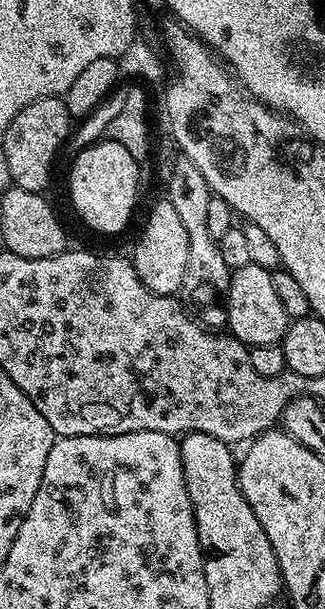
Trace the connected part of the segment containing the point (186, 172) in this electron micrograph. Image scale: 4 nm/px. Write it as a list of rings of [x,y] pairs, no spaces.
[[[183,156],[178,160],[170,174],[170,183],[167,184],[164,194],[169,198],[172,208],[176,208],[188,236],[188,268],[184,268],[181,293],[186,294],[185,301],[193,307],[196,314],[198,309],[197,317],[207,327],[218,328],[226,321],[226,293],[230,287],[232,271],[228,264],[224,264],[218,239],[208,236],[208,200],[212,197],[208,180],[204,180],[200,168],[196,168],[192,160]]]

